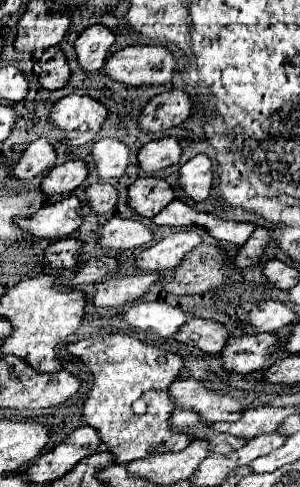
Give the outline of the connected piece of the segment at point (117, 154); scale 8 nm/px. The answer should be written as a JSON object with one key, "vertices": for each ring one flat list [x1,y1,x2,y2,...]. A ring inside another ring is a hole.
{"vertices":[[99,139,93,145,93,157,101,179,119,179,131,165,131,147,119,139]]}

